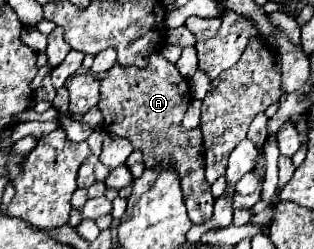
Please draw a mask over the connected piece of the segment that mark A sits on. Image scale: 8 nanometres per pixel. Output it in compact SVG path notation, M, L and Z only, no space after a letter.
M158 48L152 50L152 54L148 56L146 68L122 66L116 62L106 74L108 76L100 80L100 102L98 102L98 108L104 116L102 128L108 134L116 134L130 140L134 150L140 150L144 154L146 166L166 162L172 156L180 176L184 204L188 208L190 220L194 224L206 222L212 216L214 196L210 192L210 184L204 178L202 134L198 128L184 130L180 124L186 106L192 100L188 80L180 76L176 66L170 64Z

